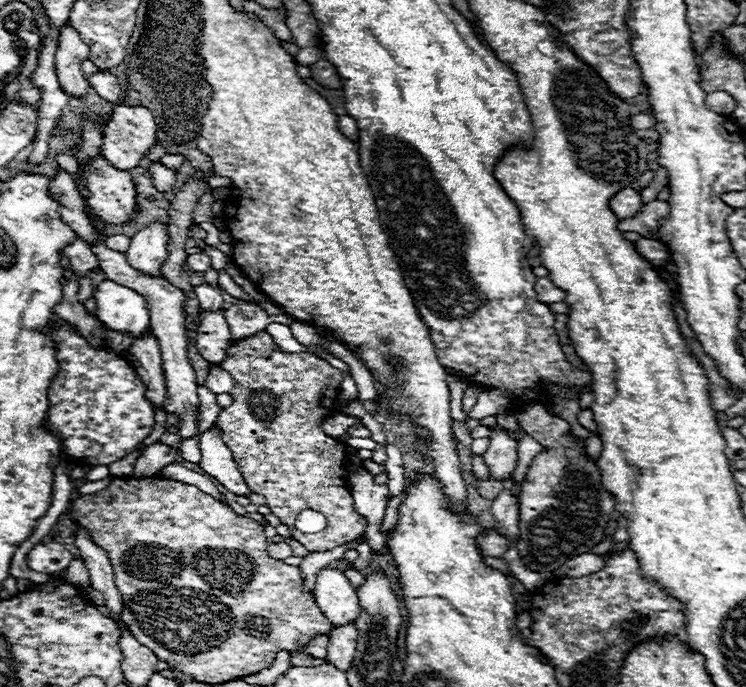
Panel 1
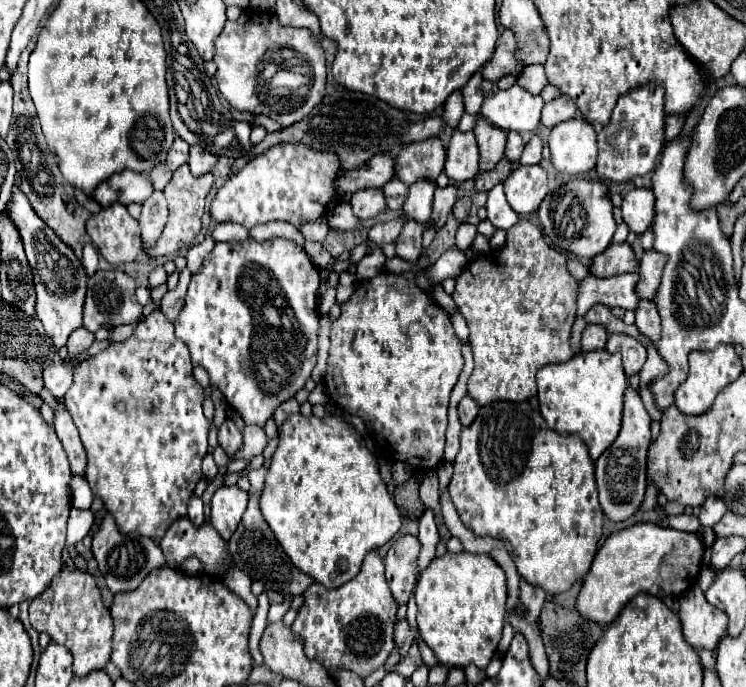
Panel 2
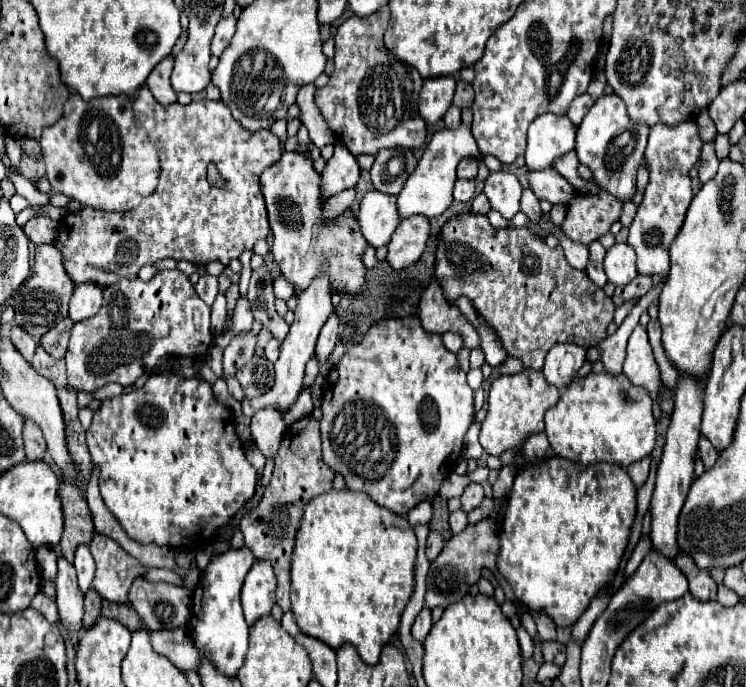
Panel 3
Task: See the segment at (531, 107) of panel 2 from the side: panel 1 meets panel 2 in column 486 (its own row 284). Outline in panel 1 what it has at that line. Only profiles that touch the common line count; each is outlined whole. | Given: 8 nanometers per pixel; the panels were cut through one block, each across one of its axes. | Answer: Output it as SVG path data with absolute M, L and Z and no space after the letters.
M104 280L94 290L98 318L104 320L106 328L128 332L138 338L150 324L150 312L146 310L146 300L112 280Z

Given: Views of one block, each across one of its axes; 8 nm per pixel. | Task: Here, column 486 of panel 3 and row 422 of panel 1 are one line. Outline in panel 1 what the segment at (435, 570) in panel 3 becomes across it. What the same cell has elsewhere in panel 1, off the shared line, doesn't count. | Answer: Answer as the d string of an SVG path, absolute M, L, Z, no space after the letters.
M542 404L524 406L522 410L516 412L516 420L528 436L538 440L544 448L548 448L534 458L534 462L526 474L526 480L522 484L522 490L520 490L520 502L518 502L518 506L520 506L520 522L518 522L520 544L518 544L518 552L520 552L522 562L526 564L528 570L554 572L564 562L568 562L572 556L590 552L590 548L600 542L602 534L608 528L608 520L614 516L614 500L602 488L600 470L594 462L590 462L586 458L584 444L576 442L572 436L566 436L566 432L570 430L570 424L566 420L552 416Z

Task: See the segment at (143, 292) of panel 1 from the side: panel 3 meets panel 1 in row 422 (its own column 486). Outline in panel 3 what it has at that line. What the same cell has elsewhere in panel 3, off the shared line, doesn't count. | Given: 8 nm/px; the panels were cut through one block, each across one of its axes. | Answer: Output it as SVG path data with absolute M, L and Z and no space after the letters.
M490 172L484 184L484 194L490 200L490 206L508 220L520 210L522 186L510 172Z

